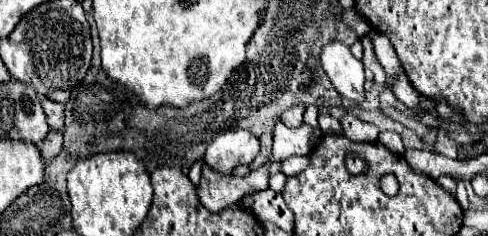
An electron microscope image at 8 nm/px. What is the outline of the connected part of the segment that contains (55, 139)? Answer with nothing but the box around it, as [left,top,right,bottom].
[40,130,62,162]

